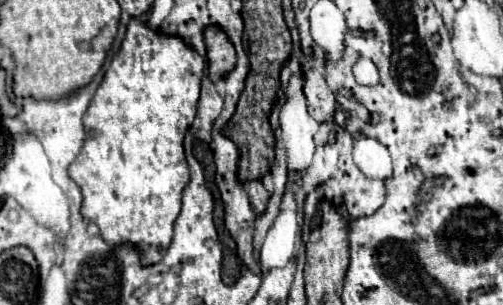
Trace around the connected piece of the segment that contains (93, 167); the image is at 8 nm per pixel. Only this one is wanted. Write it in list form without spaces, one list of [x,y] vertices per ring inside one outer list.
[[[132,18],[120,52],[98,86],[86,118],[86,142],[78,158],[70,164],[70,178],[82,188],[82,216],[96,222],[100,234],[110,244],[130,242],[142,252],[144,264],[160,262],[172,240],[172,226],[180,214],[182,190],[190,180],[190,170],[184,158],[184,134],[196,116],[200,96],[200,80],[204,58],[190,48],[180,36],[170,36],[152,30],[140,18]]]

